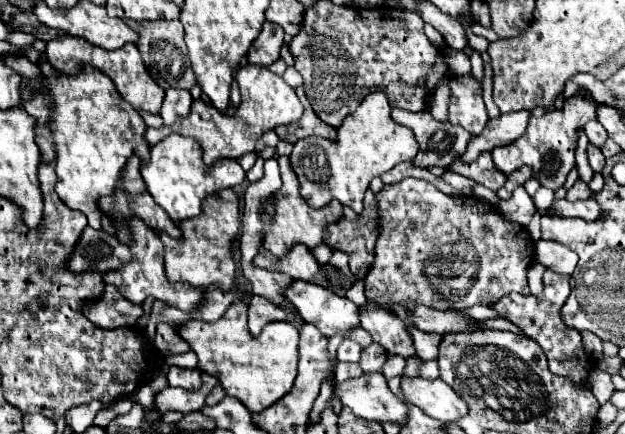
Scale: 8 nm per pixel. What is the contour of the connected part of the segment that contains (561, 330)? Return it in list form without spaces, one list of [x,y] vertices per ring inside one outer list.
[[[547,269],[543,275],[543,293],[539,297],[525,297],[525,295],[505,295],[499,303],[495,303],[493,309],[497,309],[505,319],[509,319],[511,323],[515,323],[517,327],[523,329],[523,333],[527,337],[531,337],[533,341],[537,341],[543,349],[543,353],[549,359],[549,369],[555,375],[561,377],[569,377],[571,381],[575,381],[577,385],[585,387],[587,385],[587,375],[593,367],[591,357],[585,353],[583,343],[581,343],[581,335],[575,329],[569,329],[563,321],[561,321],[561,307],[565,303],[565,299],[569,297],[569,275],[563,273],[555,273],[551,269]]]

